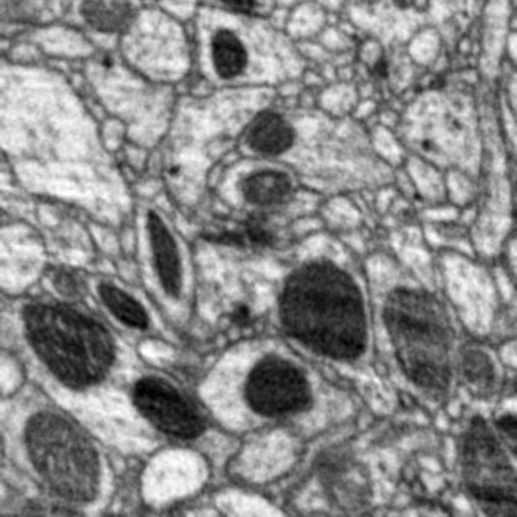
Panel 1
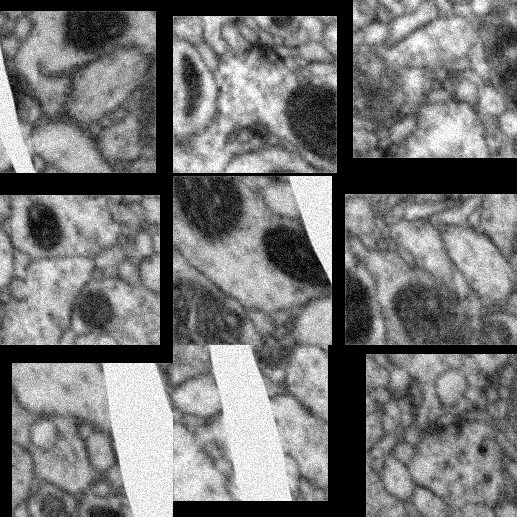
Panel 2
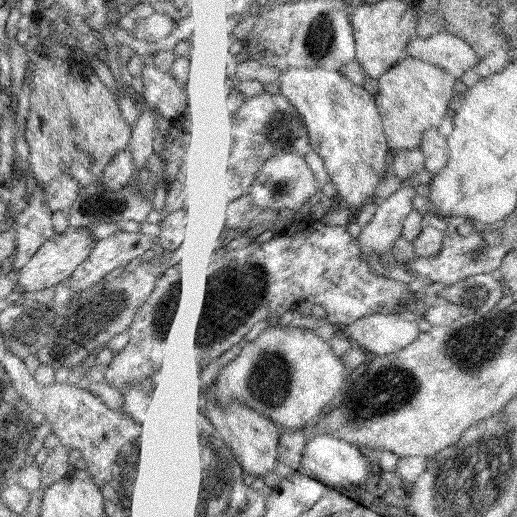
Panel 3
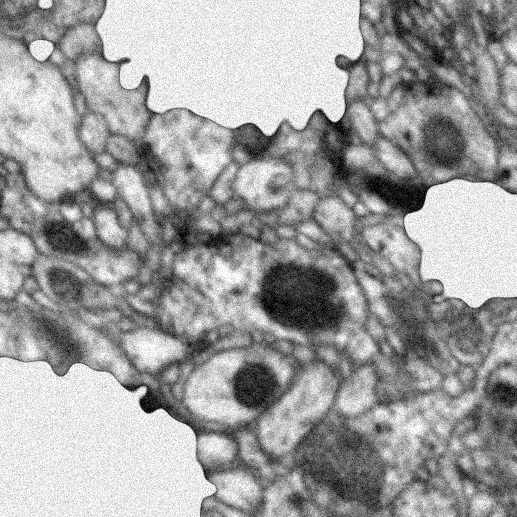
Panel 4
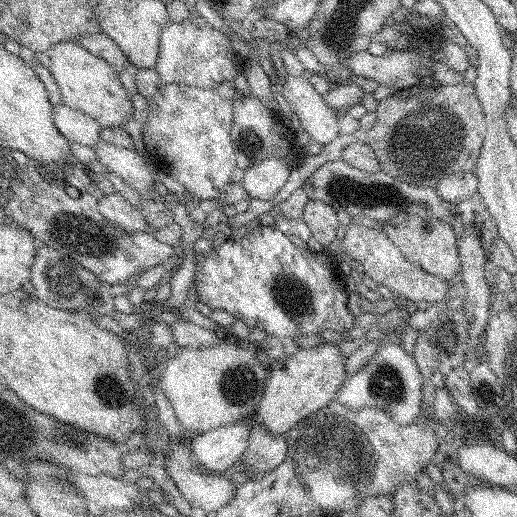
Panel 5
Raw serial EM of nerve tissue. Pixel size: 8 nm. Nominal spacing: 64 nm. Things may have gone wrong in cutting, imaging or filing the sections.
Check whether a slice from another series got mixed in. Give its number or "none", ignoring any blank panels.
none

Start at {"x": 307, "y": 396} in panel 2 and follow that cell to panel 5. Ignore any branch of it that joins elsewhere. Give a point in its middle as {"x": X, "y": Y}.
{"x": 137, "y": 24}

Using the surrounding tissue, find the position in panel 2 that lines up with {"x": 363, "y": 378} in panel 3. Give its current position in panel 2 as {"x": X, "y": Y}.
{"x": 299, "y": 240}

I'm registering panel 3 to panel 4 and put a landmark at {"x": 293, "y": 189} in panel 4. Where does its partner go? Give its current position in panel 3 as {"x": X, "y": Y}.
{"x": 250, "y": 190}

